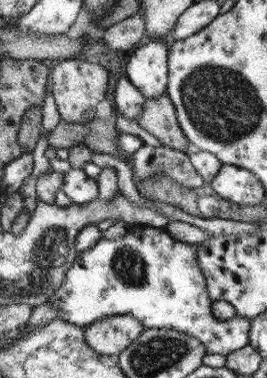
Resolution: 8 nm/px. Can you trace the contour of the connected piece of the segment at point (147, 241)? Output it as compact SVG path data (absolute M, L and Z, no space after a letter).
M142 225L136 232L128 232L117 239L99 238L93 246L79 252L69 269L65 271L64 280L51 297L51 305L56 318L65 323L85 329L98 319L106 316L130 316L139 321L145 329L171 329L198 339L205 354L227 356L248 345L250 320L233 316L219 321L212 315L205 279L197 265L195 257L197 245L175 239L164 227L153 228Z

